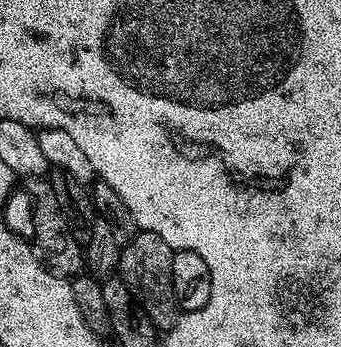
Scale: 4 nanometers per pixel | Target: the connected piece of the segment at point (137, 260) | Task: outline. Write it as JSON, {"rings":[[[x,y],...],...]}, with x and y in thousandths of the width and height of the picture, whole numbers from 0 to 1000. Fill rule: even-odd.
{"rings":[[[408,663],[364,703],[346,741],[343,790],[364,810],[364,821],[375,821],[422,902],[434,902],[452,939],[466,948],[496,948],[528,905],[504,821],[507,738],[510,726],[499,720],[493,703],[469,695],[469,683],[457,683],[457,671]]]}

